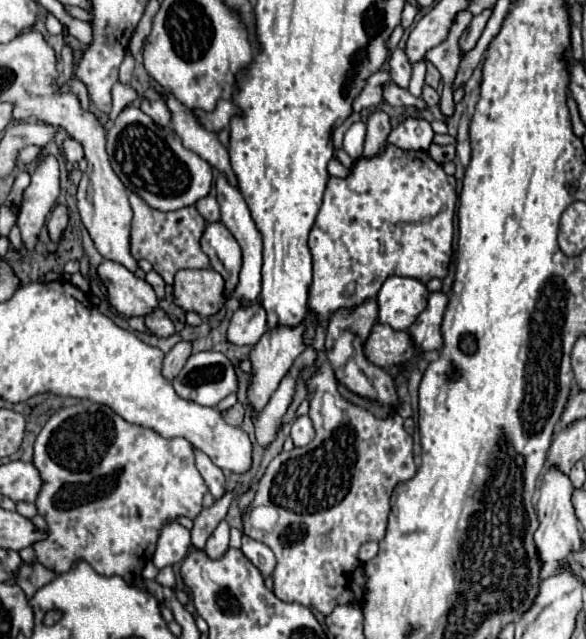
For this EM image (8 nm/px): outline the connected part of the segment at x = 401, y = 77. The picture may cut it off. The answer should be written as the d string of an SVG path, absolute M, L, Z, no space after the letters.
M395 49L391 55L391 79L397 87L407 89L409 87L409 79L411 79L411 63L407 59L407 55L401 49Z

